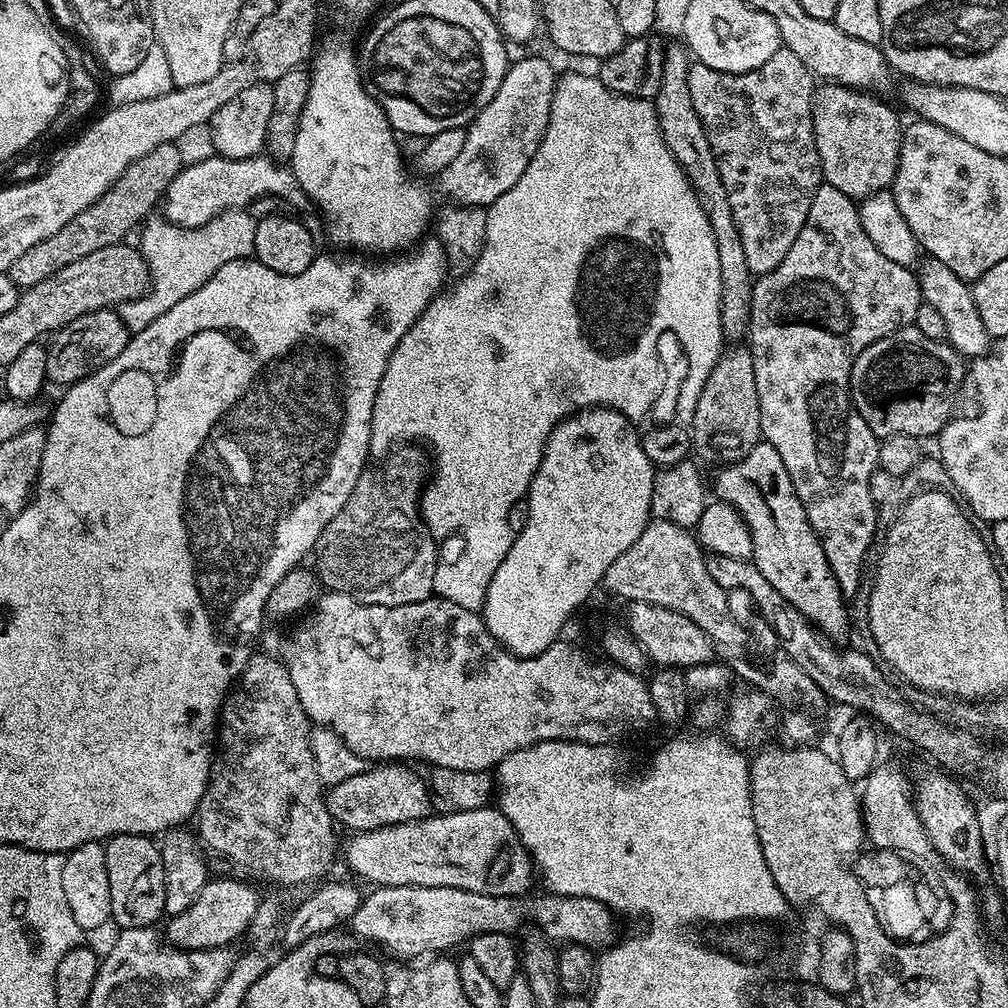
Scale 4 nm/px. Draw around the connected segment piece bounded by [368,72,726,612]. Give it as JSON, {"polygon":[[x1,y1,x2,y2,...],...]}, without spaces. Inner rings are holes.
{"polygon":[[568,72,564,76,563,73,556,82,546,134,530,166,526,166,522,178,518,178,518,182,514,182,514,186,510,186,502,198,487,205,486,211,486,242,472,271,461,279,463,281,449,296,440,294,428,303,402,342,398,342,394,354,390,354,390,362,382,374,382,380,378,382,378,392,374,398,368,447,369,453,379,458,387,457,394,446,405,442,419,442,430,449,434,471,420,497,420,515,424,517,424,525,436,540,436,573,432,591,471,612,483,609,484,589,490,586,494,572,510,550,514,539,507,522,510,508,527,497,530,482,542,462,544,444,554,426,558,426,568,416,593,406,617,408,629,420,640,422,655,406,664,383,671,378,675,368,684,372,683,419,691,422,698,406,698,396,702,394,702,386,706,386,706,378,710,378,710,370,714,370,726,344,720,313,718,242,714,242,714,230,694,194,692,184,662,138,653,101,612,92,602,86,595,75,583,76,580,72]]}

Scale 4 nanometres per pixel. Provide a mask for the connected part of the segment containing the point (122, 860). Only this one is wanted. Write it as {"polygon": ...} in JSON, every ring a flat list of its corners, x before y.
{"polygon":[[122,834,104,844,106,878,110,878,110,917,117,929,151,928,159,916,165,915,166,878,162,866,160,844,151,836]]}

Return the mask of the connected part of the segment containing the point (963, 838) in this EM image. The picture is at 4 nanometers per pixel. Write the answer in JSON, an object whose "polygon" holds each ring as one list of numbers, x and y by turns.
{"polygon":[[943,771,932,772,920,780,920,798,915,801,918,818,932,844,935,855,949,864,949,869,961,874,976,872,984,864,984,836,980,833,980,820,968,796]]}

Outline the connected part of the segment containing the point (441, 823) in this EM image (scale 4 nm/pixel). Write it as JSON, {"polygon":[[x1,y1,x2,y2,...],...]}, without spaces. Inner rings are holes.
{"polygon":[[485,806,474,810,441,811,441,816,429,814,422,820,411,820,405,824,391,824,378,830,357,832,348,845,343,845,342,860,356,876,369,880,369,885,389,888,390,886,426,886,427,888,457,888,470,890,487,896,523,897,534,880,534,861,524,849,520,835,512,823,500,813,499,807]]}

